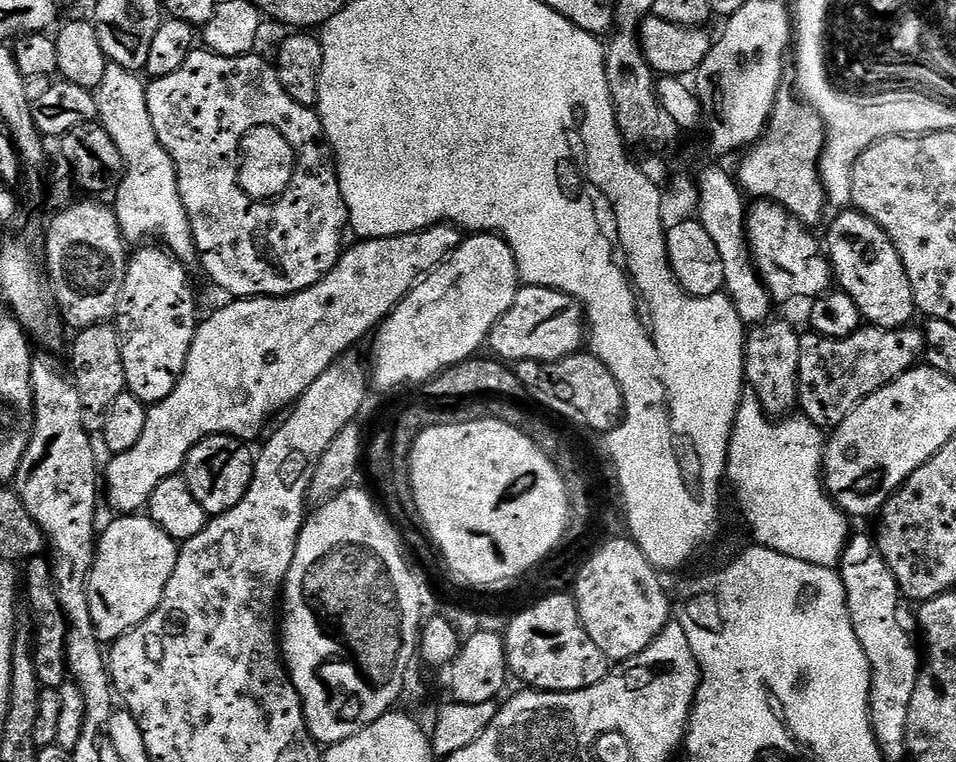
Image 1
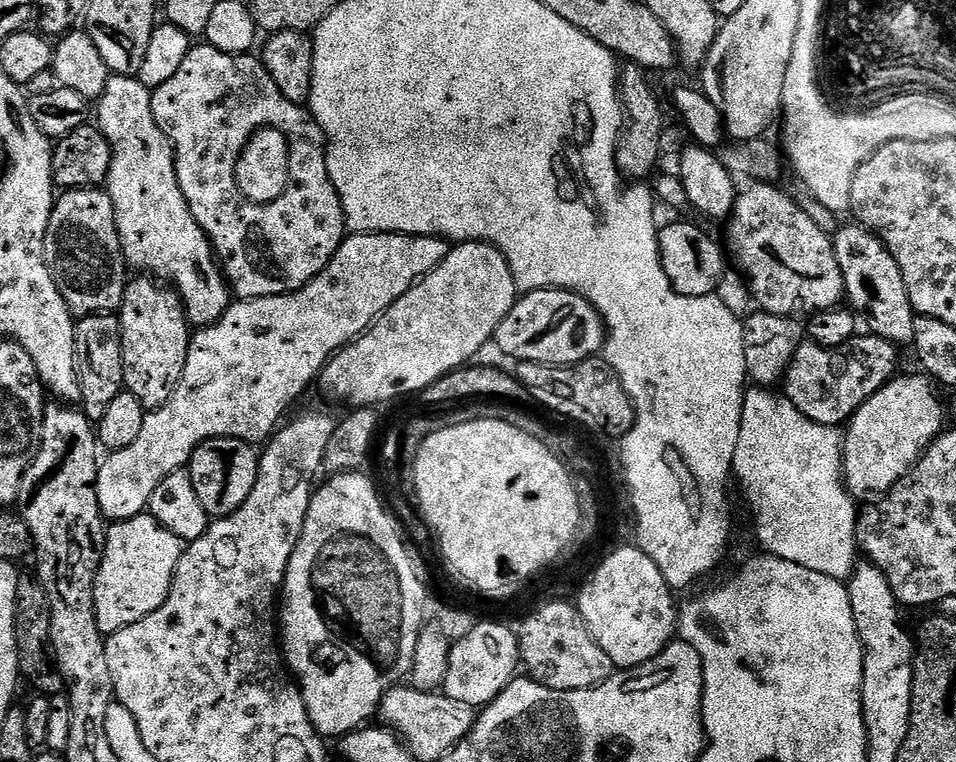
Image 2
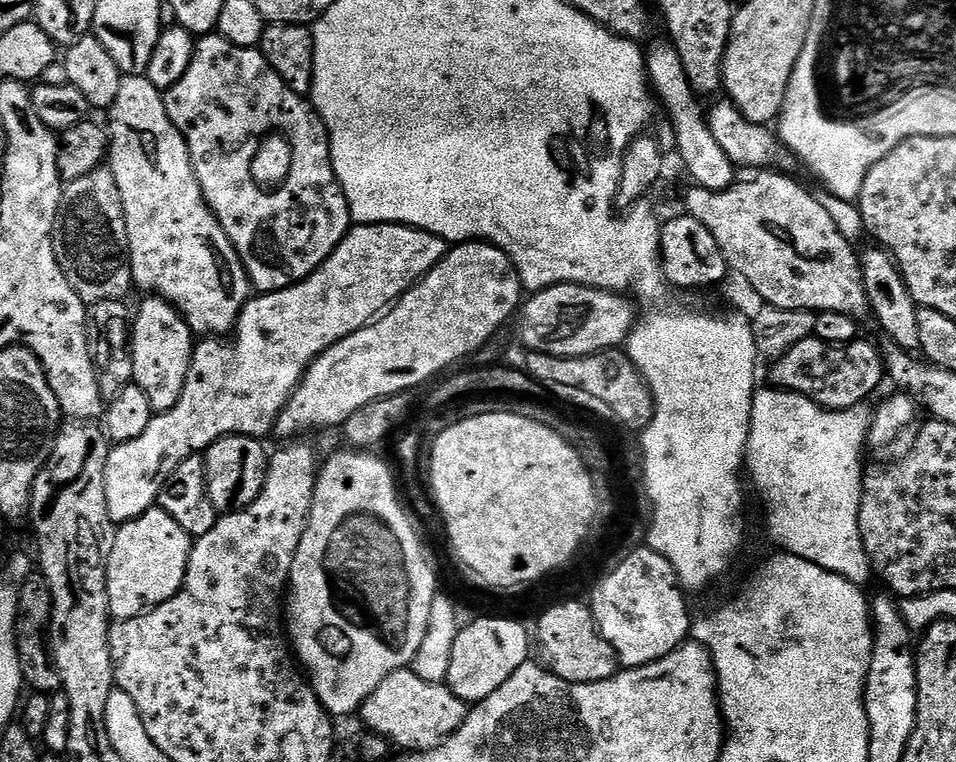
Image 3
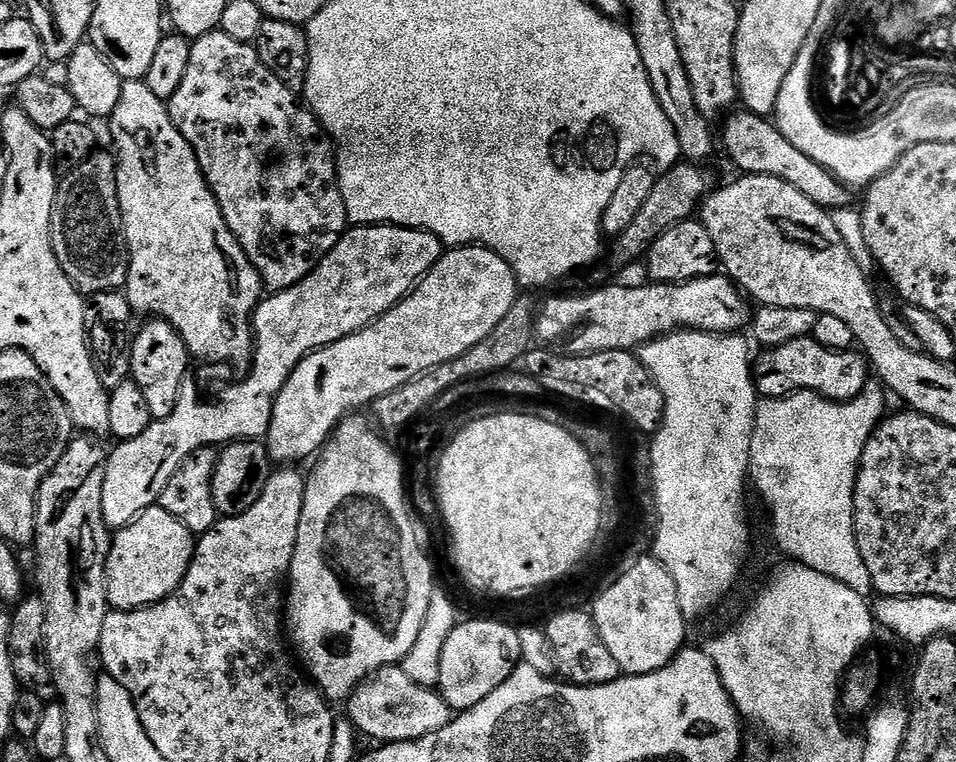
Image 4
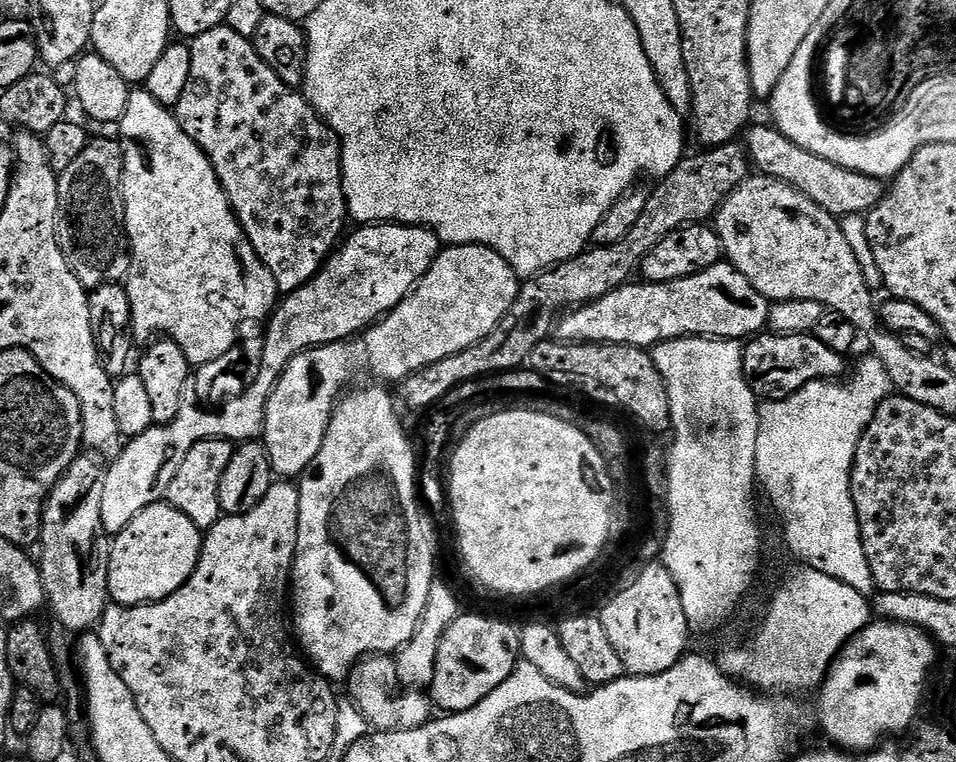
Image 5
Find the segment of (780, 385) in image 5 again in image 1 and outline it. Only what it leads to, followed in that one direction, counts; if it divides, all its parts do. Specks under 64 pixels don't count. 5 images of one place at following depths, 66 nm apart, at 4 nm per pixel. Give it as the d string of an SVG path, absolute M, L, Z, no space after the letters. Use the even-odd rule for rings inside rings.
M864 326L845 340L801 335L800 369L796 375L799 411L821 430L834 429L870 394L917 367L923 356L924 333L916 326L897 329Z

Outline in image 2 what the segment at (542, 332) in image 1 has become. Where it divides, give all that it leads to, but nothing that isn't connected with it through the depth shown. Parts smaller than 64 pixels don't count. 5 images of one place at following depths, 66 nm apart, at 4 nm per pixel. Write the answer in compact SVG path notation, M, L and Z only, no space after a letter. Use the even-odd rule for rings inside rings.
M539 288L523 293L517 299L510 314L506 314L506 318L502 318L502 322L496 327L494 344L497 344L512 362L525 360L553 366L571 366L593 359L603 349L605 339L604 319L600 317L599 309L584 296L579 296L577 292L567 292L565 288Z

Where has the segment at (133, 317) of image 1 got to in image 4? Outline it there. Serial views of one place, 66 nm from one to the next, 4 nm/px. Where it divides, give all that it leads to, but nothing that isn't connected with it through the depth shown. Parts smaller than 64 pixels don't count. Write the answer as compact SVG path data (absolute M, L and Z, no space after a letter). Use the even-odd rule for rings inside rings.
M149 319L144 329L135 333L130 345L132 370L130 378L142 390L146 397L146 406L150 406L153 420L170 418L174 414L174 406L178 406L180 392L186 387L184 375L188 372L190 357L178 330L165 320ZM149 323L149 324L148 324Z

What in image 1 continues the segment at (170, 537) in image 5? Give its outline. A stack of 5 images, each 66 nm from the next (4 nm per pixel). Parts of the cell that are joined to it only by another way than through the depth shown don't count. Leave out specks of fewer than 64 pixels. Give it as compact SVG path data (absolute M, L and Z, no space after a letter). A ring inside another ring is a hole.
M120 514L108 525L103 525L96 541L96 557L88 575L88 601L90 602L90 618L97 638L102 642L111 642L124 636L131 628L137 628L142 621L150 618L150 614L162 602L162 594L166 594L166 582L170 582L170 574L174 574L176 565L177 541L166 534L147 514Z

